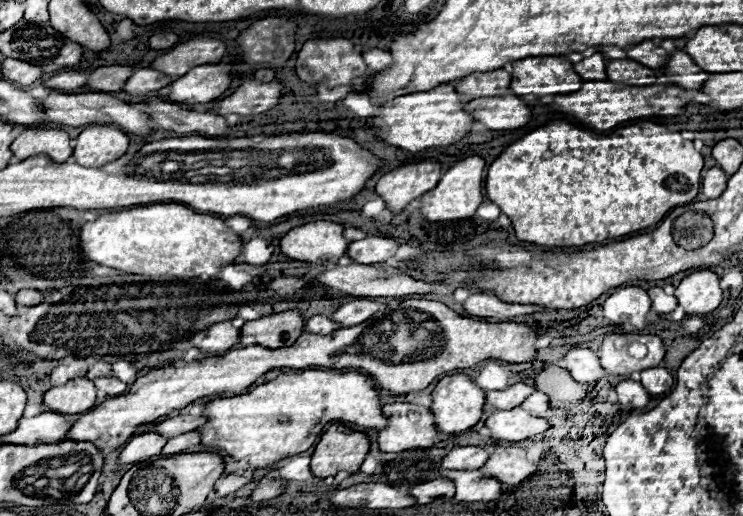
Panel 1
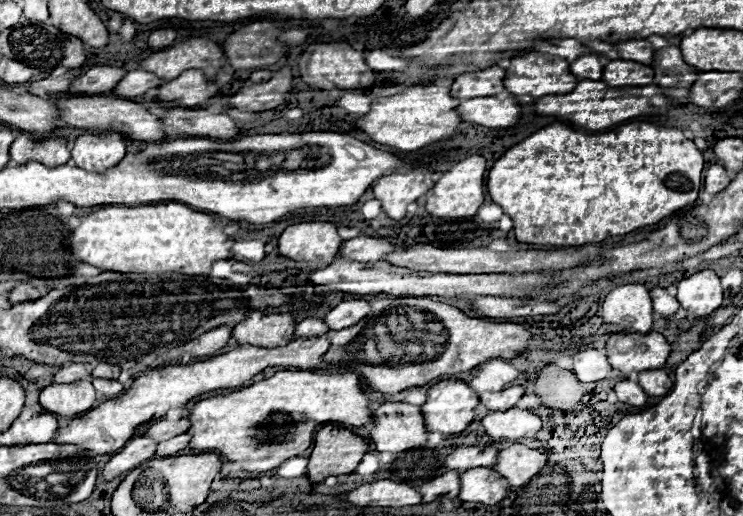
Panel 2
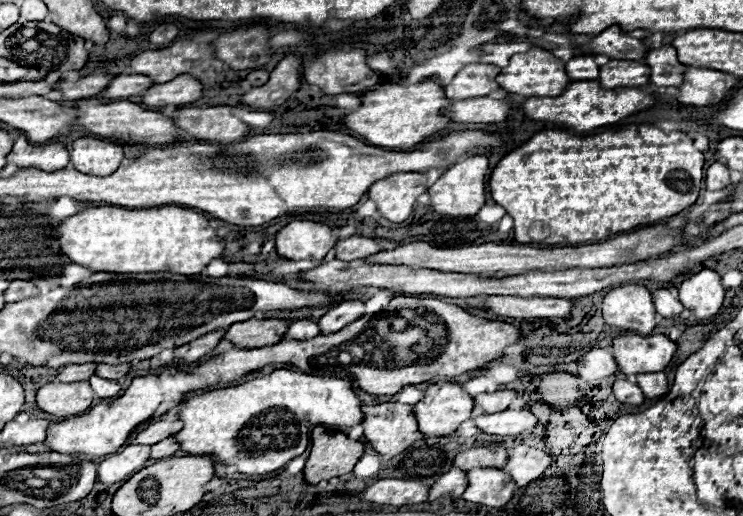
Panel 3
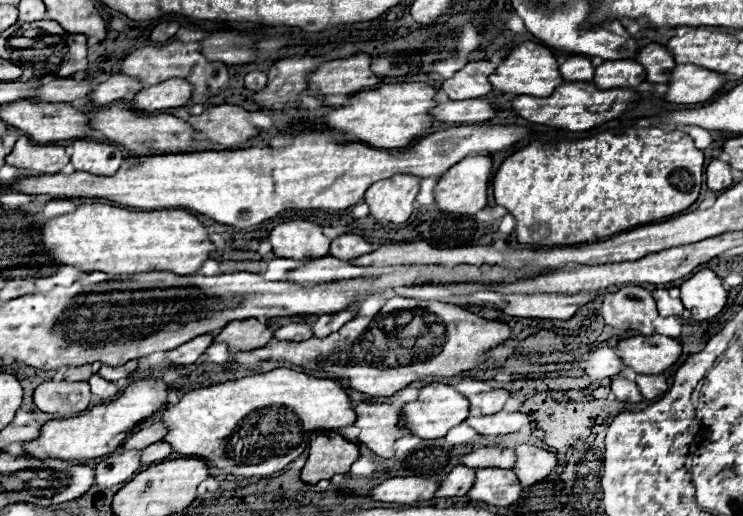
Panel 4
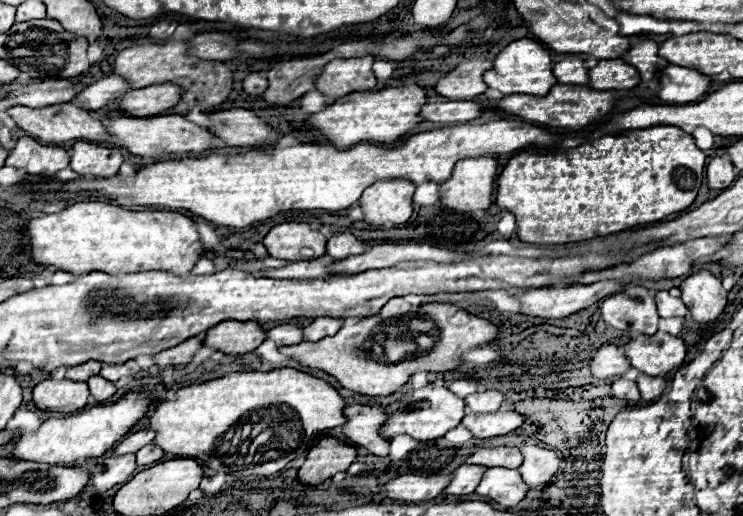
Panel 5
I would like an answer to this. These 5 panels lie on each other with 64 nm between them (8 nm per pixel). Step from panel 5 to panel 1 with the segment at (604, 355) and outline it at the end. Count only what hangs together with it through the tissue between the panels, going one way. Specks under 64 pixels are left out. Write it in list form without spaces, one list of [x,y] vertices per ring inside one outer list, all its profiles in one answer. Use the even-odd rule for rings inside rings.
[[[574,348],[564,358],[568,362],[568,370],[572,378],[578,382],[596,382],[606,376],[606,370],[600,364],[598,352],[590,348]]]

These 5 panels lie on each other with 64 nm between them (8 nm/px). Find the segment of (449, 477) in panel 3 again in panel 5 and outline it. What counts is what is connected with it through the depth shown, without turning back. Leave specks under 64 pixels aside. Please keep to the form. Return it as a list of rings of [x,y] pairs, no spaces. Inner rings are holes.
[[[462,464],[452,474],[450,486],[444,490],[444,494],[472,494],[478,488],[480,478],[484,478],[486,466]]]

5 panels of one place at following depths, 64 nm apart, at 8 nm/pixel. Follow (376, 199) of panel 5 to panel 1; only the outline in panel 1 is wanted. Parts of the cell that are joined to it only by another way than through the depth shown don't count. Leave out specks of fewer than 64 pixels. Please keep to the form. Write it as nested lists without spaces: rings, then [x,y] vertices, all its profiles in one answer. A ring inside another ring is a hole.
[[[418,162],[400,166],[384,174],[376,184],[376,194],[392,214],[400,214],[412,200],[432,190],[440,180],[438,162]]]

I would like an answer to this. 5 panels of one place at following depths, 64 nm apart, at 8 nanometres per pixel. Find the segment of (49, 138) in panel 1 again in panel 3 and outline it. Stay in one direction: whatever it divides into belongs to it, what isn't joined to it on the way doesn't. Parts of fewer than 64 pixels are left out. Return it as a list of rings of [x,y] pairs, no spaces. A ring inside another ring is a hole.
[[[24,136],[14,142],[12,152],[8,154],[8,162],[18,168],[38,166],[40,170],[62,170],[70,162],[70,154],[66,146],[48,142],[48,144],[32,144]]]

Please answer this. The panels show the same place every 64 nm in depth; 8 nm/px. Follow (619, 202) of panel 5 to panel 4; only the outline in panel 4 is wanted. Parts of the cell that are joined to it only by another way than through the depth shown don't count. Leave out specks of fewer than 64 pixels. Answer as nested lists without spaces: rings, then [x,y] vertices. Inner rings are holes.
[[[630,128],[630,132],[614,136],[614,134],[598,134],[596,138],[586,138],[578,142],[566,142],[566,140],[534,140],[526,148],[514,152],[510,158],[506,158],[500,166],[500,170],[494,176],[494,200],[498,206],[504,206],[514,218],[516,218],[516,238],[518,242],[524,244],[538,244],[538,246],[554,246],[554,244],[578,244],[578,242],[590,242],[596,238],[612,236],[622,230],[630,230],[638,224],[648,224],[662,220],[666,216],[678,214],[692,206],[698,198],[700,192],[700,182],[702,182],[702,170],[704,170],[704,154],[694,146],[694,140],[682,132],[682,130],[662,130],[662,128]]]

